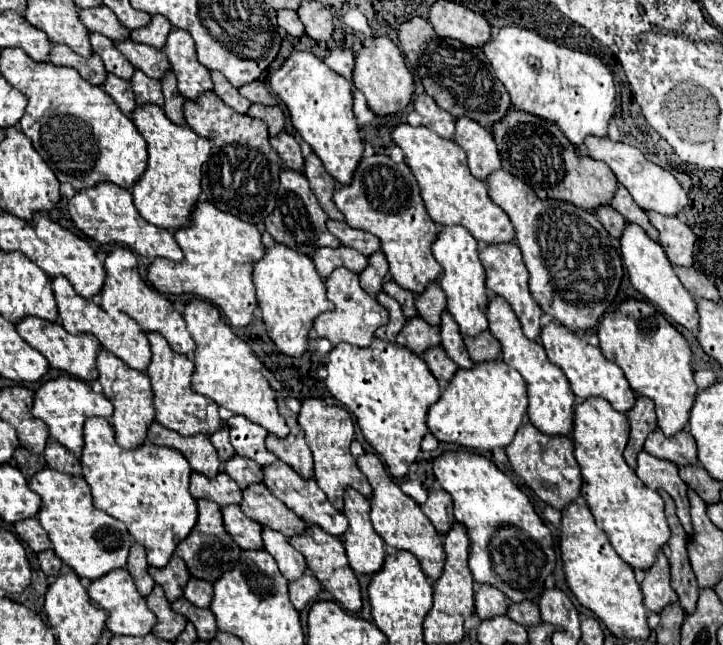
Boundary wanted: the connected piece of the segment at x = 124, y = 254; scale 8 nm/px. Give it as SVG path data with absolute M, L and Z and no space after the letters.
M113 248L111 254L105 260L105 268L107 268L107 280L105 286L101 290L101 306L105 312L125 312L127 316L131 316L145 332L159 332L161 336L167 338L169 346L179 352L185 354L187 358L193 358L193 350L195 350L195 342L189 336L189 332L185 330L185 320L183 316L175 310L175 306L167 300L167 296L159 294L151 284L147 284L141 274L139 274L139 266L137 266L137 258L131 250L127 248Z

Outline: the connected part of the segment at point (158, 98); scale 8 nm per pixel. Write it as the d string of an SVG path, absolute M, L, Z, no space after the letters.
M135 70L131 86L133 86L133 92L135 92L137 106L143 106L143 104L163 106L163 94L161 94L161 82L159 80L145 76L141 70Z

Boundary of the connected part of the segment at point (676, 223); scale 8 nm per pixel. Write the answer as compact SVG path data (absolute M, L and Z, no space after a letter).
M647 212L651 224L659 230L659 244L663 246L671 264L691 268L695 234L677 216L657 216L657 212Z

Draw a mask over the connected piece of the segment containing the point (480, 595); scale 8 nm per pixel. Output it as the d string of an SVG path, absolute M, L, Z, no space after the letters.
M479 586L477 594L475 594L475 608L477 608L477 616L481 620L489 620L495 616L503 616L507 614L509 608L509 600L503 592L499 592L497 588L485 588Z

